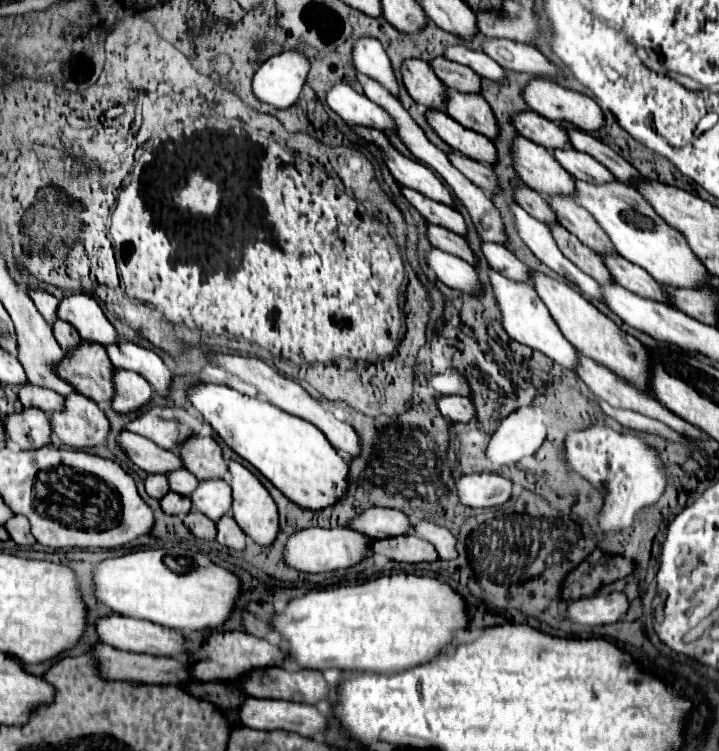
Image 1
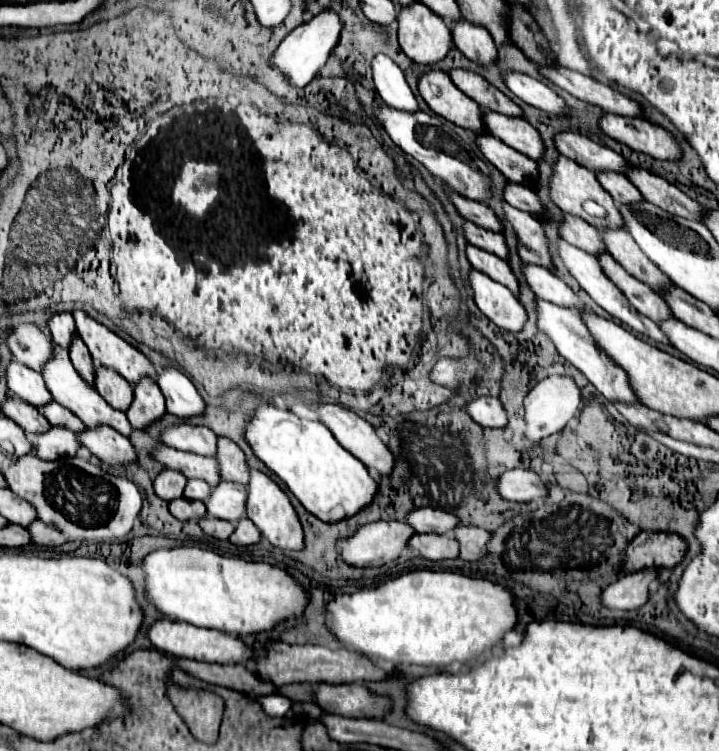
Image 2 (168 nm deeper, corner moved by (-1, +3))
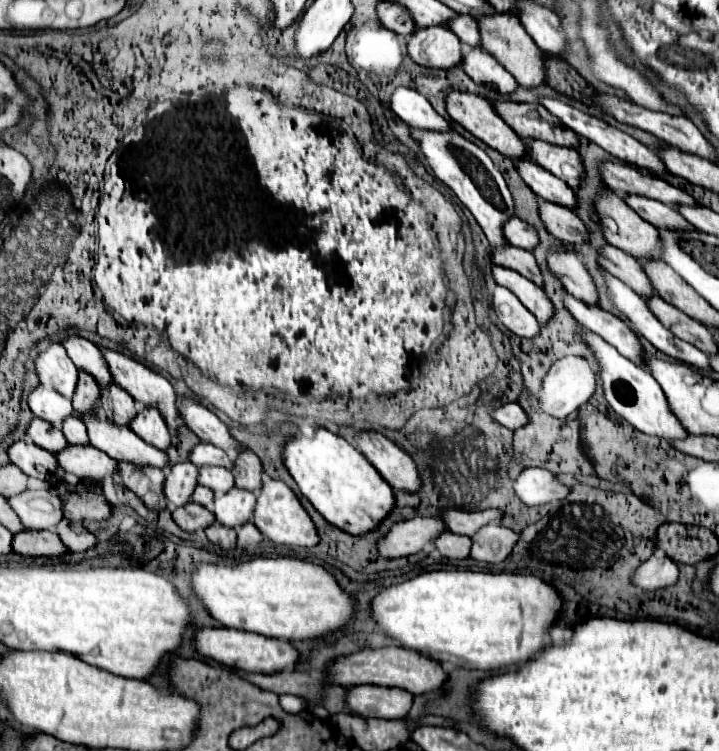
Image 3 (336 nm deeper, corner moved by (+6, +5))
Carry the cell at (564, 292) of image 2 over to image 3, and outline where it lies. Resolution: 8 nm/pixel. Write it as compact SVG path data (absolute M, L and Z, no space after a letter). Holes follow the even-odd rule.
M565 293L563 303L567 311L573 315L573 319L577 319L583 327L607 339L607 343L611 343L619 353L627 355L627 359L631 359L633 363L639 363L639 355L643 355L643 347L637 335L619 317L603 311L597 305L587 305L575 299L571 293Z

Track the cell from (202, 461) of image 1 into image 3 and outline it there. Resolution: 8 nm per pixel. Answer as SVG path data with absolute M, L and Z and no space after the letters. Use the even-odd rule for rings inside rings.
M241 449L233 461L231 473L235 477L235 487L247 489L247 491L259 491L261 461L253 451Z

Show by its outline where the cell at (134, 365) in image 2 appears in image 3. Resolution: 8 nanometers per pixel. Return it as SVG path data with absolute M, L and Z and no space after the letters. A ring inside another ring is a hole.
M97 345L97 349L101 351L101 355L103 355L103 359L105 359L105 365L107 365L107 369L111 371L113 381L115 381L119 387L123 387L123 389L125 389L135 401L139 401L141 405L157 405L157 407L161 409L161 415L165 417L169 429L177 429L177 427L179 427L179 421L177 421L179 415L177 415L177 411L175 411L175 389L173 389L173 385L171 385L163 375L151 371L149 367L145 367L145 365L139 363L137 359L133 359L133 357L129 357L129 355L123 355L123 353L119 353L119 351L113 351L113 349L101 347L101 345Z

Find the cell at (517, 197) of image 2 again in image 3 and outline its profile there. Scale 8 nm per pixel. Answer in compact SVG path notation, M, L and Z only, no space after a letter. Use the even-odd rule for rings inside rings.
M539 201L539 217L543 227L559 241L565 243L581 243L585 239L585 225L583 221L567 207L549 203L549 201Z

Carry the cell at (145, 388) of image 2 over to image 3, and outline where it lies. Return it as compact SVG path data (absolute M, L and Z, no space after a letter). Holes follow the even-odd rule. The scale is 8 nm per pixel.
M155 405L151 407L141 407L141 411L135 415L135 419L131 419L129 427L147 443L151 443L157 449L167 449L169 447L169 427L163 419L163 415L159 413L159 409Z

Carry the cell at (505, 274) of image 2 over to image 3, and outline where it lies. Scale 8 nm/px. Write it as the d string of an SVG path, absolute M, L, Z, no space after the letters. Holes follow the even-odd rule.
M489 265L491 267L491 275L495 279L497 285L507 287L511 293L515 293L515 297L535 315L535 319L539 323L547 323L547 319L551 317L553 305L551 301L545 297L543 289L537 287L535 283L531 283L529 279L525 279L523 275L519 275L513 269L505 269L499 265Z

